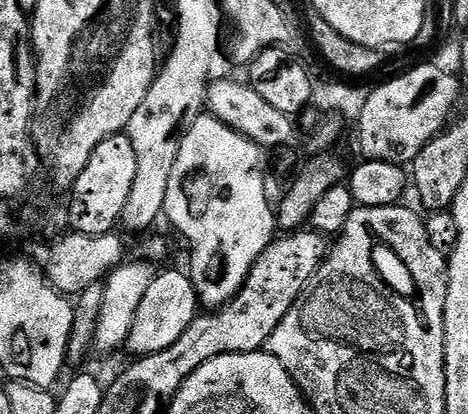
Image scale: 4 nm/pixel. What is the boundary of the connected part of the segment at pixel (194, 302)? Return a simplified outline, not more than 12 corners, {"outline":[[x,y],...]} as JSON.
{"outline":[[163,271],[146,289],[127,350],[170,349],[198,314],[191,278]]}

